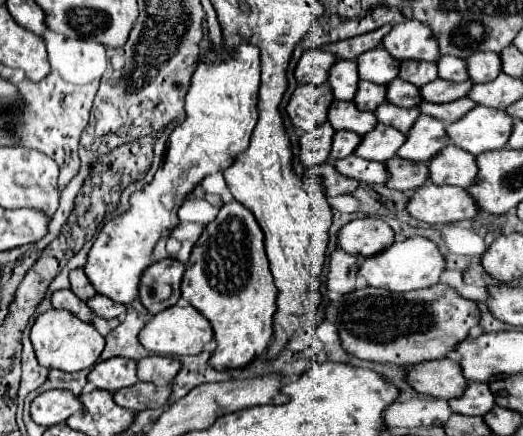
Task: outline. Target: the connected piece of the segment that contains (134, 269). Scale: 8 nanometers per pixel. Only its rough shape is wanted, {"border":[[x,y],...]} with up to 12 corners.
{"border":[[260,50],[198,64],[164,166],[102,226],[84,270],[96,292],[136,300],[148,254],[204,176],[248,148]]}

